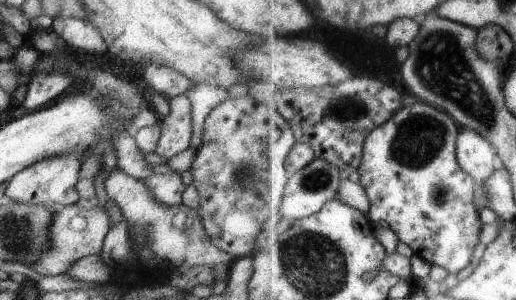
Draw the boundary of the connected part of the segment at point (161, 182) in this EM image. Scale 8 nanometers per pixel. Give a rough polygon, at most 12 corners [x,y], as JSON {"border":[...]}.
{"border":[[179,172],[142,180],[164,206],[182,204],[187,186]]}

